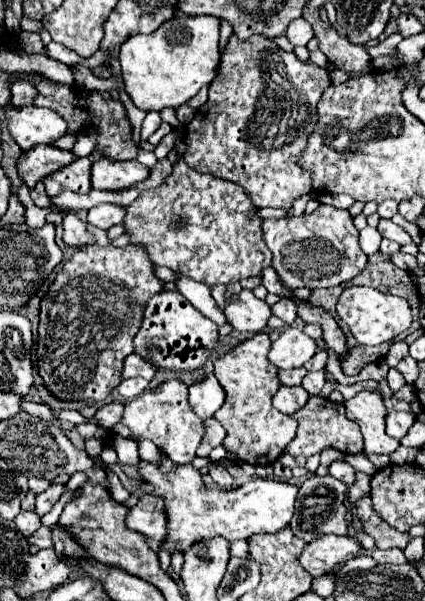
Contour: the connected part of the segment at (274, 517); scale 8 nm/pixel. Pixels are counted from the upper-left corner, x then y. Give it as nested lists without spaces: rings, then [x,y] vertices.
[[[140,463],[140,473],[146,479],[144,489],[138,489],[134,495],[154,493],[166,499],[166,515],[168,515],[168,537],[166,549],[172,553],[180,549],[182,553],[194,543],[202,539],[210,539],[216,535],[226,537],[230,543],[236,539],[248,539],[256,533],[276,533],[286,527],[294,515],[294,501],[298,495],[298,487],[286,481],[276,479],[260,479],[254,477],[248,483],[224,491],[224,489],[206,489],[202,483],[202,475],[192,465],[180,465],[174,473],[160,473],[158,463]]]

